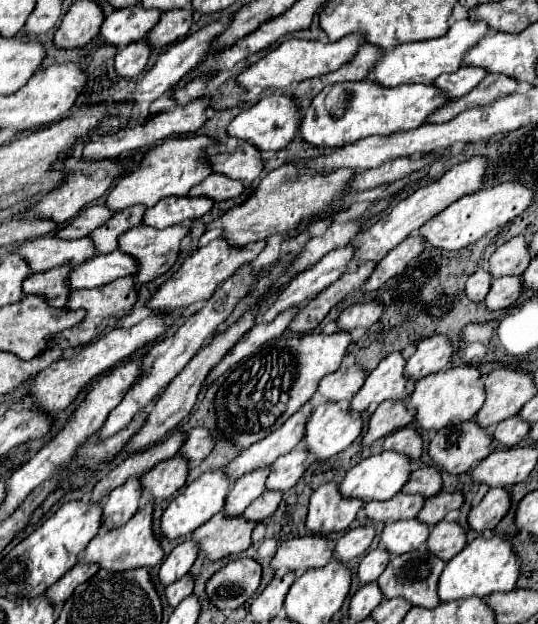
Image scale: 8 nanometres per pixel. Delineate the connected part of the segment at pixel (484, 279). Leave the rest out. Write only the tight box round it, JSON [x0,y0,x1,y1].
[465,269,493,301]

